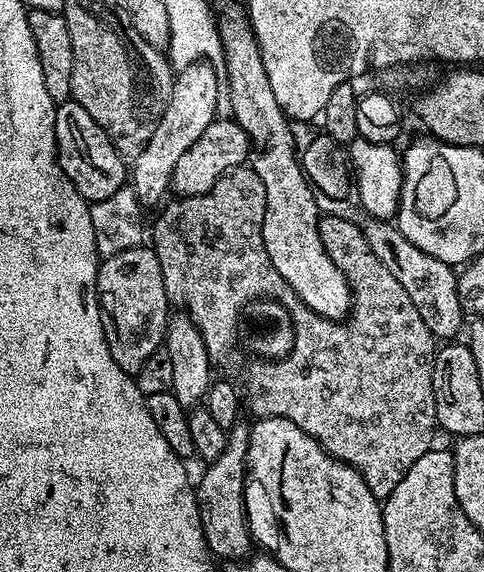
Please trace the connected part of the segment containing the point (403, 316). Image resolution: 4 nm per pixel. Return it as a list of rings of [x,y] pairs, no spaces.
[[[250,167],[231,169],[228,174],[218,179],[218,183],[214,183],[214,187],[208,193],[197,197],[169,200],[160,211],[160,218],[157,219],[156,226],[153,229],[151,226],[150,229],[150,245],[156,250],[158,263],[162,267],[162,283],[166,287],[166,295],[173,306],[184,305],[183,312],[191,317],[198,327],[198,331],[202,335],[202,343],[206,343],[208,358],[212,360],[213,366],[220,367],[227,361],[235,359],[236,345],[238,349],[238,342],[241,340],[240,313],[238,311],[243,310],[248,302],[260,298],[278,301],[288,308],[288,313],[292,316],[292,326],[296,329],[296,342],[292,350],[284,357],[253,360],[251,362],[253,365],[248,369],[248,382],[245,383],[243,392],[246,394],[247,410],[249,407],[254,415],[253,418],[281,417],[290,419],[290,423],[294,423],[294,427],[306,431],[306,435],[313,437],[330,456],[354,466],[377,499],[388,497],[390,491],[394,491],[394,487],[398,487],[398,483],[402,483],[402,475],[406,475],[406,471],[410,471],[410,467],[414,467],[414,463],[418,463],[418,459],[422,459],[422,455],[426,455],[426,451],[433,448],[435,441],[432,440],[435,439],[436,433],[438,434],[436,400],[432,382],[432,364],[436,362],[438,341],[433,337],[430,327],[426,327],[426,323],[422,323],[422,315],[418,315],[418,307],[414,307],[414,303],[410,299],[410,295],[406,295],[402,283],[398,283],[398,279],[394,279],[391,271],[382,264],[382,259],[378,259],[378,255],[374,255],[374,251],[370,251],[370,243],[366,243],[363,228],[359,224],[355,225],[348,217],[325,216],[320,223],[320,234],[325,242],[324,249],[330,255],[330,259],[334,259],[338,271],[342,271],[352,292],[350,316],[341,323],[327,321],[325,317],[319,317],[317,313],[306,308],[295,295],[290,295],[288,284],[284,282],[282,275],[278,275],[278,271],[274,271],[274,267],[266,255],[266,247],[262,239],[262,223],[266,215],[266,187],[262,187],[262,179],[258,179],[258,175]]]

